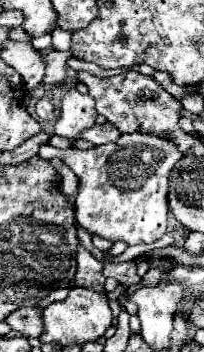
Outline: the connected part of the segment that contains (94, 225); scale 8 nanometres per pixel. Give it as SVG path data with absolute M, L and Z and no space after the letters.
M126 133L116 143L98 145L88 151L42 145L38 155L42 159L62 159L80 177L76 221L90 235L140 245L158 241L168 229L168 175L182 157L172 141L156 135Z

